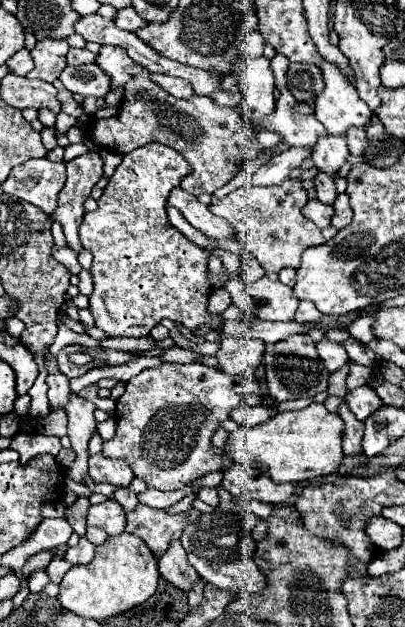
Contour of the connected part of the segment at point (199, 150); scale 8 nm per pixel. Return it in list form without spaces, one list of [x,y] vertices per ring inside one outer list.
[[[111,45],[101,47],[101,53],[97,55],[97,65],[101,65],[101,69],[105,69],[109,77],[113,77],[115,87],[125,87],[125,99],[119,105],[119,113],[111,119],[95,119],[87,129],[87,135],[95,137],[101,147],[121,155],[131,153],[151,141],[173,147],[193,167],[193,173],[185,177],[181,189],[195,197],[221,189],[239,173],[239,169],[249,159],[261,153],[259,147],[249,141],[255,133],[241,129],[241,113],[237,113],[237,107],[219,107],[209,97],[199,95],[193,95],[191,99],[169,97],[169,93],[161,93],[161,89],[157,89],[157,85],[149,81],[147,69],[133,65],[123,49]]]

